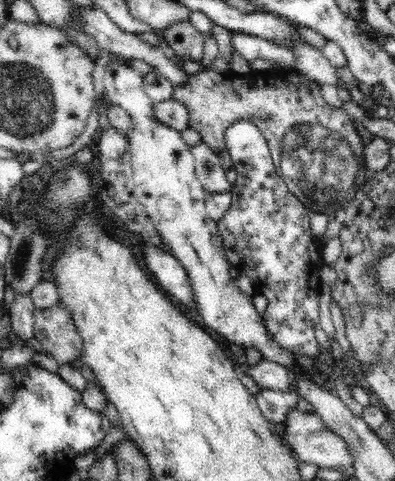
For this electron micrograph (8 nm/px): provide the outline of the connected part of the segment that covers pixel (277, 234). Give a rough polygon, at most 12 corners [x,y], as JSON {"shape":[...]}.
{"shape":[[252,121],[217,222],[228,262],[269,301],[273,341],[321,362],[324,265],[310,211]]}

